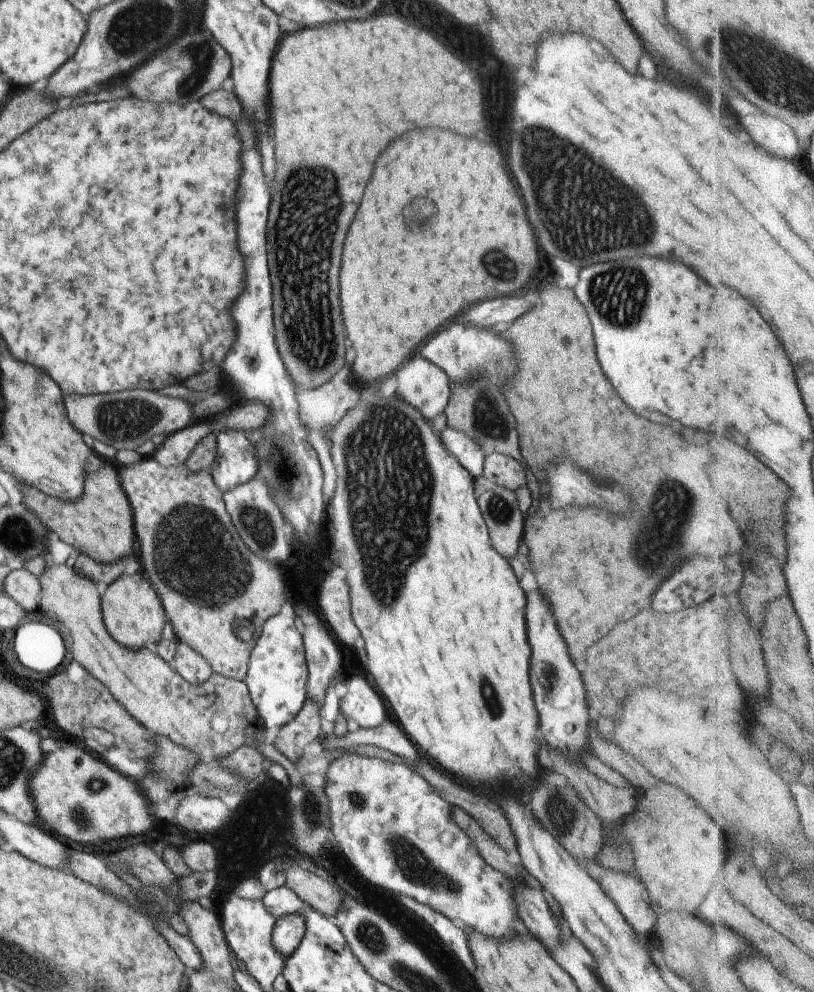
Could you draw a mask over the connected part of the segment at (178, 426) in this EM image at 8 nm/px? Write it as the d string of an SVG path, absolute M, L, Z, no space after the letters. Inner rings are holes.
M134 390L100 395L70 394L64 397L64 406L68 420L78 432L90 434L92 438L109 446L112 445L118 451L136 450L138 446L154 436L160 434L170 436L194 423L194 408L188 400L164 396L159 392L152 392L152 400L148 394L148 404L146 400L134 401Z

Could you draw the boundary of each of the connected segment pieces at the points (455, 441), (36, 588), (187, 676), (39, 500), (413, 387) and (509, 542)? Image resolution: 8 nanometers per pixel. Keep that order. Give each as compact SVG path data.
M448 426L441 432L440 437L446 450L456 456L472 477L483 476L484 450L476 440L472 440L464 431L452 430Z
M28 569L10 570L4 578L4 593L13 598L25 611L39 609L41 584Z
M179 640L172 666L186 682L192 685L205 683L213 674L210 664L200 656L200 653L188 643Z
M104 462L96 473L87 473L84 480L84 492L78 500L60 500L46 496L34 486L18 482L24 506L36 514L44 524L59 538L71 544L82 555L98 560L100 564L112 564L137 552L136 533L133 525L133 512L128 496L122 490L118 480L118 470Z
M414 358L408 364L404 364L397 372L396 396L400 396L404 402L412 404L414 408L420 410L422 418L431 424L434 418L444 414L451 395L451 380L448 375L429 360L424 358Z
M494 485L478 496L480 512L486 520L492 546L510 558L516 554L525 527L525 515L518 507L516 492Z

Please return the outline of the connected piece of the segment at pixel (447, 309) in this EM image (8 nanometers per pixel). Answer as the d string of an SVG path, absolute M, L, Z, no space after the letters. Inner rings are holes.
M420 128L420 136L418 130L412 130L396 138L376 158L366 194L344 242L340 306L348 338L356 350L354 374L364 382L386 378L434 328L474 302L522 288L536 266L538 244L528 224L522 196L494 144L442 128ZM414 198L428 198L436 204L436 218L432 218L428 230L410 232L398 228L398 224L404 226L404 208Z

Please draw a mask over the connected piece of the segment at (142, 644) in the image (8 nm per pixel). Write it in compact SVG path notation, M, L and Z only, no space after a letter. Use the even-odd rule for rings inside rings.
M143 570L127 571L124 576L110 582L101 596L101 611L110 636L128 650L155 650L155 645L163 638L162 630L168 623L161 600Z

